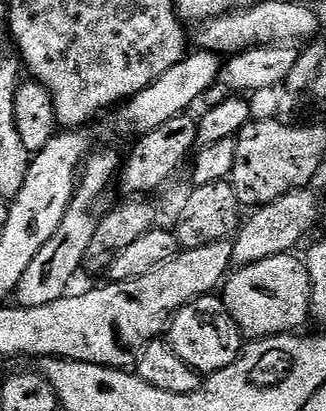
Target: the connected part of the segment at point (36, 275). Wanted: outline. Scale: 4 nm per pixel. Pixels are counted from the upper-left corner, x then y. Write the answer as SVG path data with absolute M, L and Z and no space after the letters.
M110 148L91 151L86 156L80 168L80 175L76 180L74 196L70 199L64 218L60 226L56 226L56 234L40 246L40 254L32 258L28 270L24 270L24 278L20 278L16 300L21 307L48 306L48 302L56 302L60 297L67 295L74 275L82 268L82 259L88 250L88 242L92 242L92 234L96 234L96 226L100 219L98 203L110 184L110 179L117 177L120 172L120 156Z

